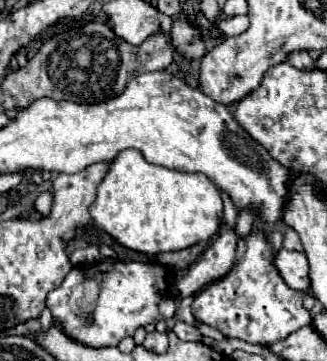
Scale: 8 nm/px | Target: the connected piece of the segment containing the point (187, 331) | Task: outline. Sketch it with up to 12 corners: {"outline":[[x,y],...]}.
{"outline":[[177,322],[173,332],[185,342],[199,342],[199,330]]}

